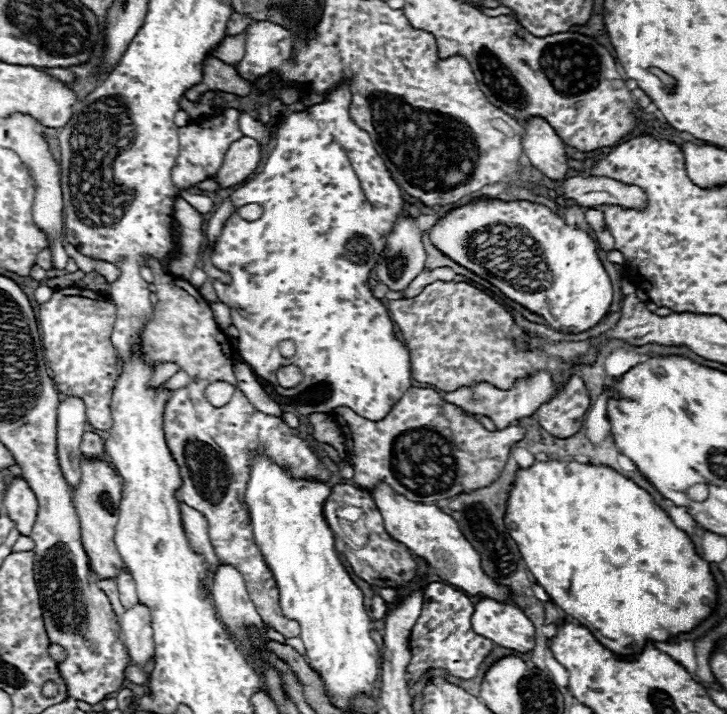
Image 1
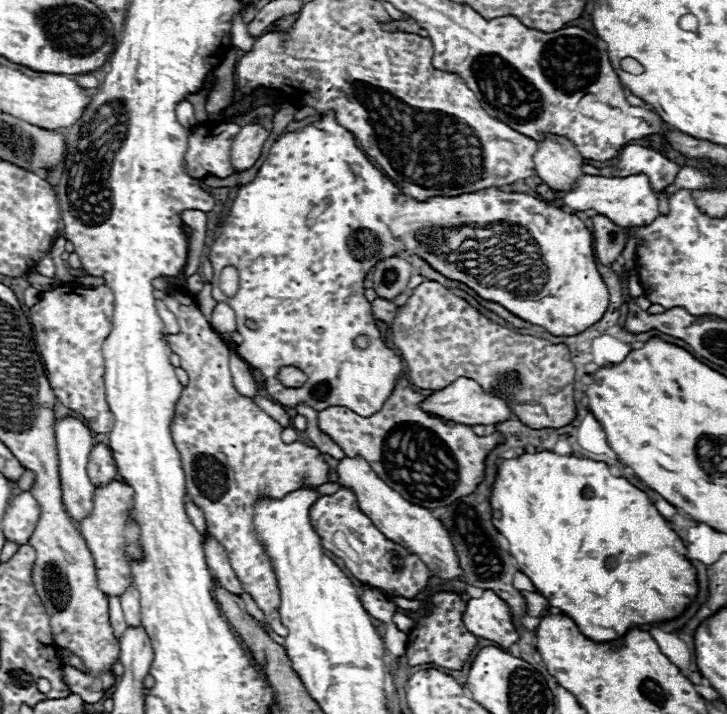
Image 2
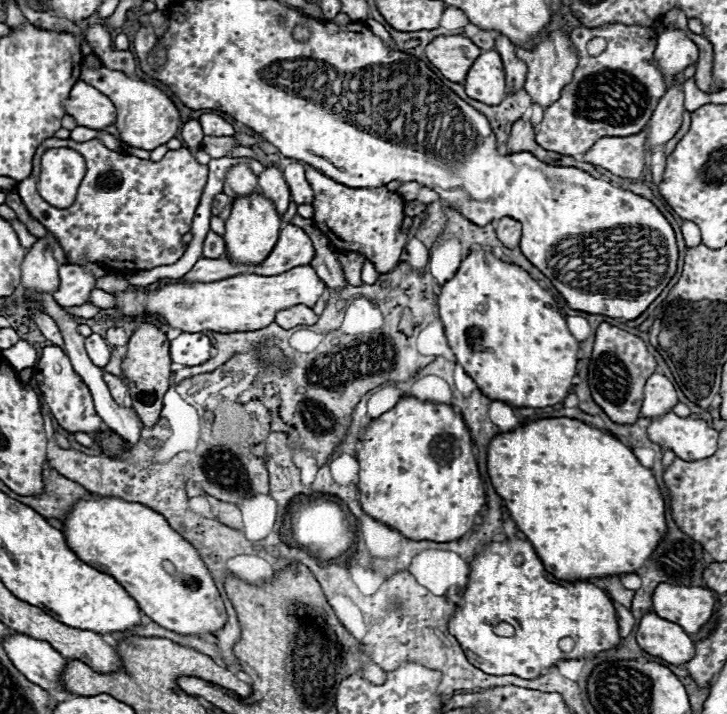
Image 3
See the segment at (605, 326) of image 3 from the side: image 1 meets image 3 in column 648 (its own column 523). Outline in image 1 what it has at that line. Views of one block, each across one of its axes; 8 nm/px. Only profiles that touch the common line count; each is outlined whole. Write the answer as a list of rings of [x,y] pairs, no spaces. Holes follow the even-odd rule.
[[[436,280],[414,298],[386,302],[386,308],[390,318],[400,328],[402,340],[410,350],[412,378],[424,384],[432,384],[440,392],[454,392],[460,386],[474,386],[476,382],[488,382],[496,388],[508,388],[516,378],[524,378],[524,374],[534,374],[536,370],[552,370],[554,374],[558,374],[560,370],[560,358],[550,358],[538,350],[522,352],[514,342],[510,342],[506,336],[514,326],[514,316],[504,304],[500,304],[494,296],[474,286],[472,282]]]

